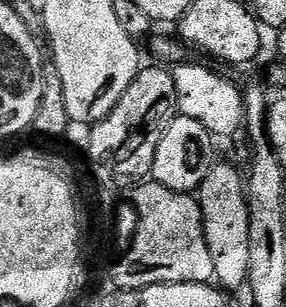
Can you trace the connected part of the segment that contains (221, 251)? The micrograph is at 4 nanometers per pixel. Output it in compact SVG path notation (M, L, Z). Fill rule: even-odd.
M218 161L203 180L199 191L201 219L207 236L207 252L211 252L213 277L222 291L237 290L247 283L249 209L245 199L245 178L233 166Z

